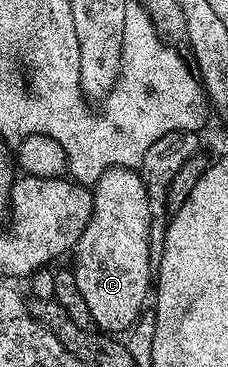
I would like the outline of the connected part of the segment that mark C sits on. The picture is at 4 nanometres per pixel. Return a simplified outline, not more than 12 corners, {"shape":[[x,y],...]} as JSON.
{"shape":[[137,169],[94,183],[72,251],[95,327],[122,336],[152,294]]}

